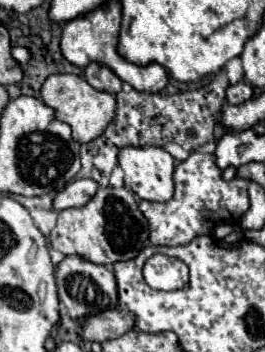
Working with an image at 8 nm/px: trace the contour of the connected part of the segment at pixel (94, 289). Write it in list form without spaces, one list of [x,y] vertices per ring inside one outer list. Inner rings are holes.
[[[69,255],[61,261],[57,269],[57,291],[59,291],[59,299],[65,303],[69,317],[73,321],[117,307],[117,279],[113,271],[109,271],[105,265],[89,263],[79,255]]]

